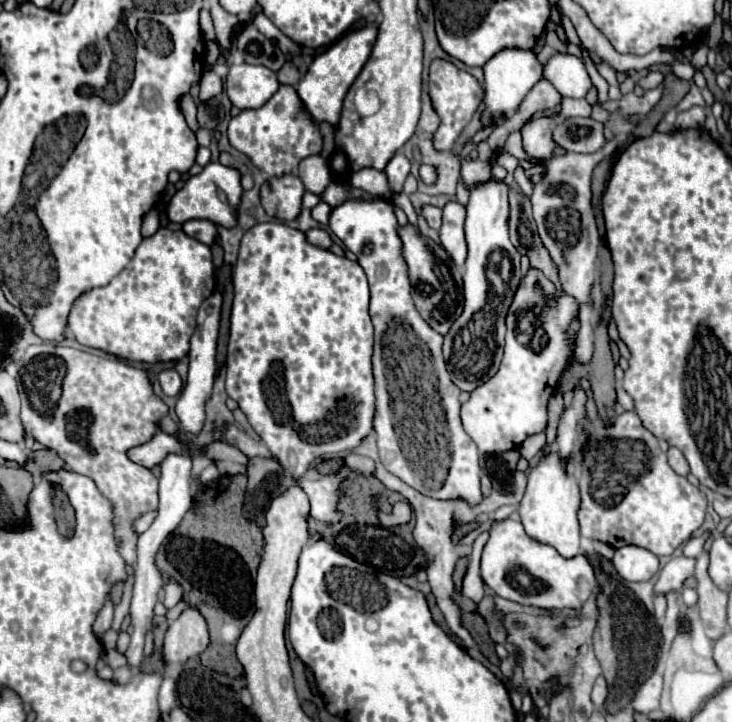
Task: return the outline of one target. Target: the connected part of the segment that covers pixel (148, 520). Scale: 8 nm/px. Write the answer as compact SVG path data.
M148 511L148 513L142 513L134 523L132 523L132 529L136 531L136 535L142 535L150 525L152 525L152 521L156 519L156 515L158 515L158 511Z

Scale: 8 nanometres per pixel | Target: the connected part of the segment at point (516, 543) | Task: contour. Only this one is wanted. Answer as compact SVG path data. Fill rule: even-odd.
M504 519L492 525L490 539L482 551L482 579L496 595L538 609L554 609L554 607L580 609L582 603L594 593L596 587L594 569L584 555L578 555L572 561L564 561L564 557L560 557L556 549L552 549L550 545L540 545L538 541L532 541L524 533L520 521L514 519ZM518 571L526 571L530 577L542 581L544 589L532 595L514 589L510 575L516 575Z

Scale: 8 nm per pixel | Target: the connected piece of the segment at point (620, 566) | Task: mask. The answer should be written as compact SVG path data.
M624 545L616 549L612 563L618 575L626 581L648 581L658 573L658 557L638 545Z

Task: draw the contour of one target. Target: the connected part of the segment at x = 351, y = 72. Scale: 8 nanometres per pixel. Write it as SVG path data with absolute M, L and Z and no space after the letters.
M376 23L366 25L366 27L358 29L358 31L346 33L342 39L338 39L334 45L330 45L324 53L316 55L316 59L308 67L308 73L304 75L304 79L296 87L296 91L300 93L300 99L306 103L306 109L312 113L316 123L328 121L328 123L332 123L336 127L336 121L340 119L340 105L342 105L342 101L346 97L346 91L350 89L354 79L362 71L364 63L368 61L372 45L376 41L376 33L378 33Z

